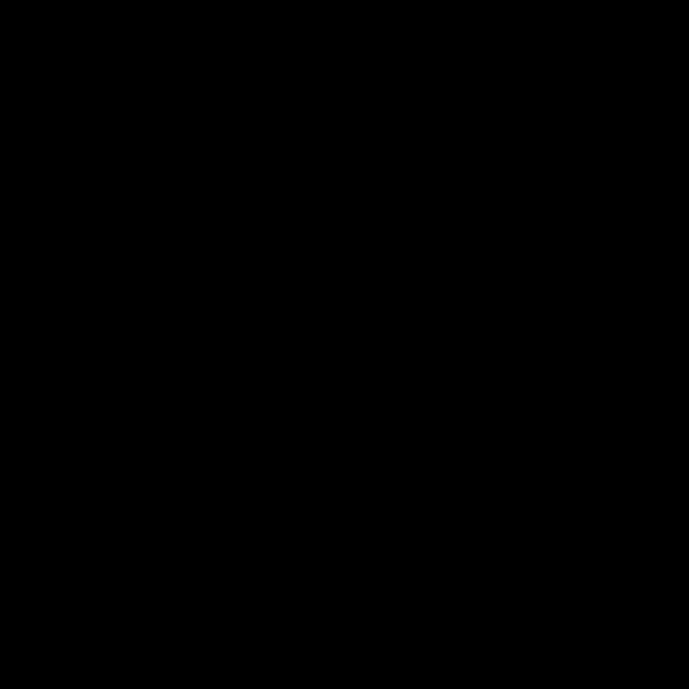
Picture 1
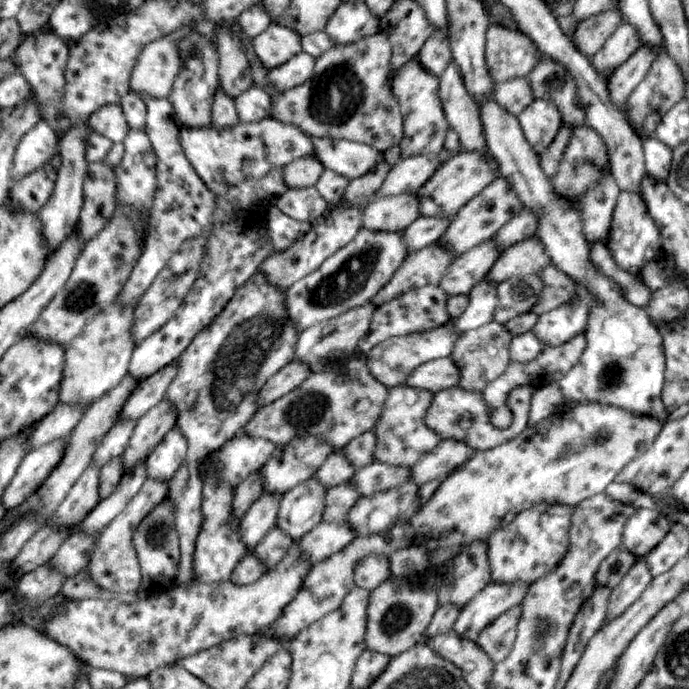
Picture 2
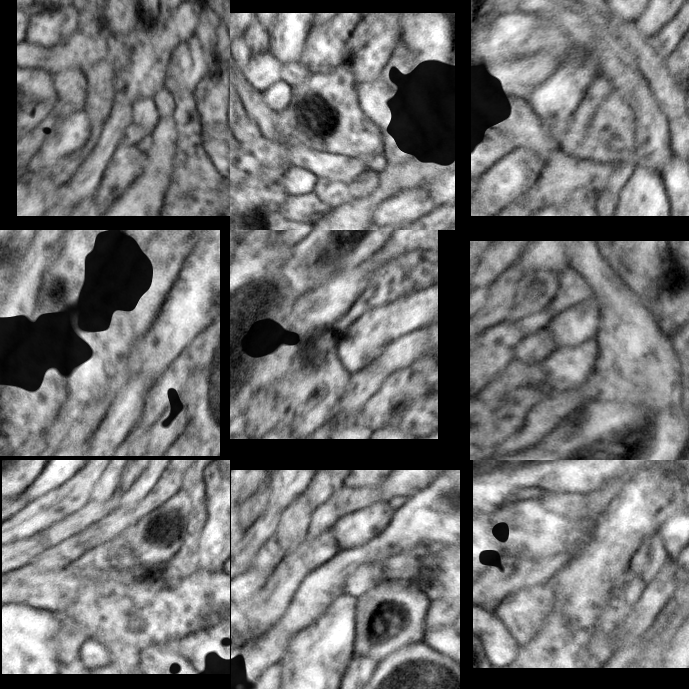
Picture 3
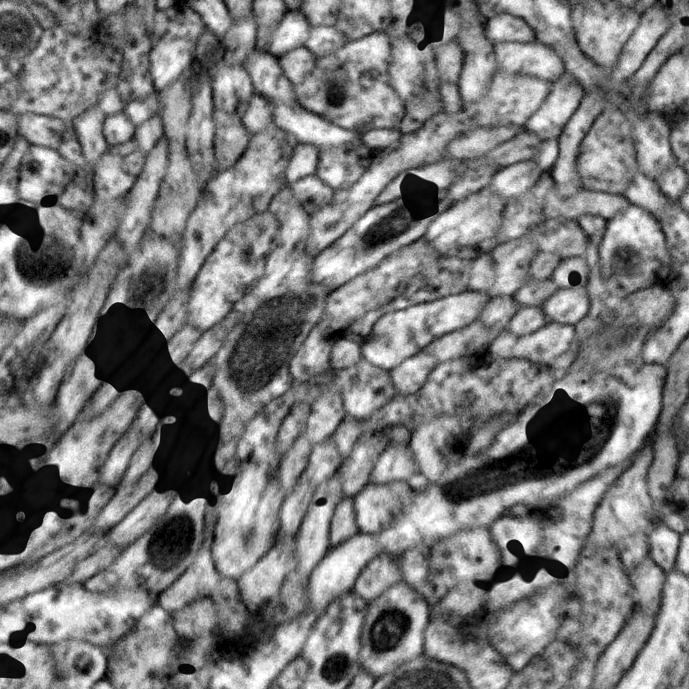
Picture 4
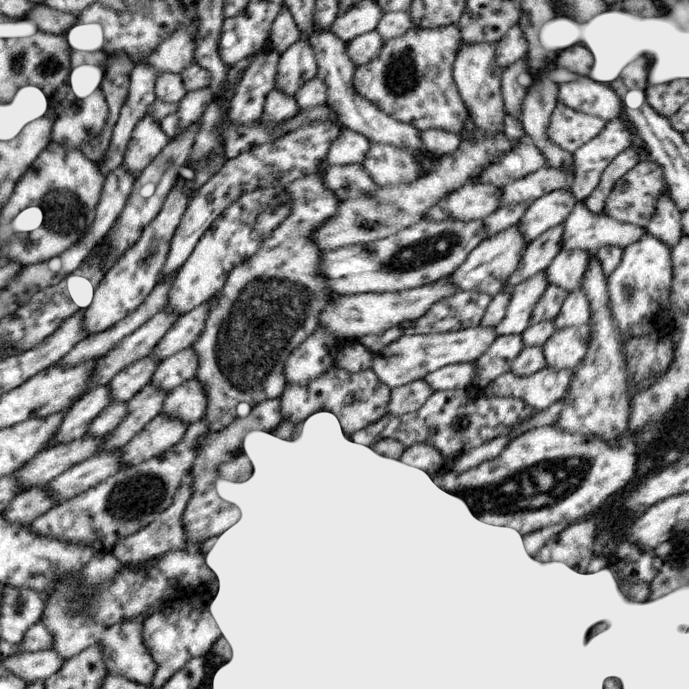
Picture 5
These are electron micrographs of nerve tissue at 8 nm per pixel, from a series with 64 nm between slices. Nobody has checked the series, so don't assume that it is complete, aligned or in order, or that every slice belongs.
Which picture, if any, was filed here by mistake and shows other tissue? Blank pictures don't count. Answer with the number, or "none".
none

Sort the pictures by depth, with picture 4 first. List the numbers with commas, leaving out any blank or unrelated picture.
4, 5, 3, 2

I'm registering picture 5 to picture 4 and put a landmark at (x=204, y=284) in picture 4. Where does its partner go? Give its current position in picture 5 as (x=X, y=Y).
(x=205, y=250)

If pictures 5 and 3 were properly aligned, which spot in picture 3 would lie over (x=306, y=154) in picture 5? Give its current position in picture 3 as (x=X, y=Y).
(x=271, y=189)

